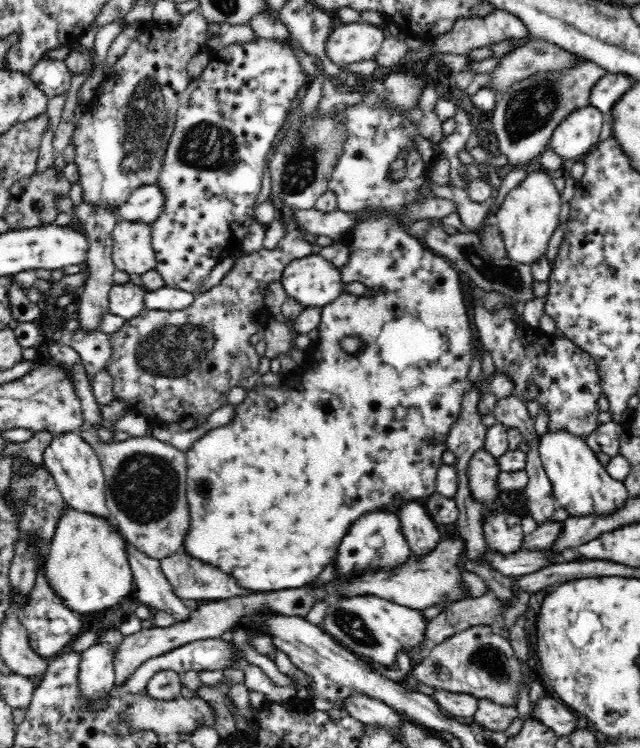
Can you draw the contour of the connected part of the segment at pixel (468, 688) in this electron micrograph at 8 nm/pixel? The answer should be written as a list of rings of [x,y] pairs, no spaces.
[[[474,625],[459,630],[445,638],[440,644],[432,647],[427,653],[415,657],[411,663],[412,678],[417,682],[422,682],[426,686],[436,689],[444,689],[450,692],[462,692],[478,697],[490,697],[490,699],[504,705],[515,706],[518,696],[529,691],[532,677],[528,680],[527,685],[522,684],[521,664],[513,657],[513,650],[506,637],[500,637],[492,633],[488,625]]]

